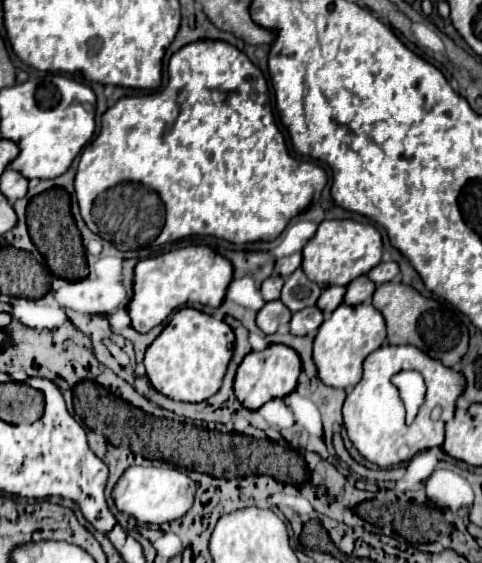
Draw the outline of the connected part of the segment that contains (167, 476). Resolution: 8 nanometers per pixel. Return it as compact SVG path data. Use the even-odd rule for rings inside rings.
M129 466L113 488L115 506L123 514L133 516L137 522L143 524L163 524L167 520L181 518L193 506L193 496L193 480L187 476L185 470L173 466Z

